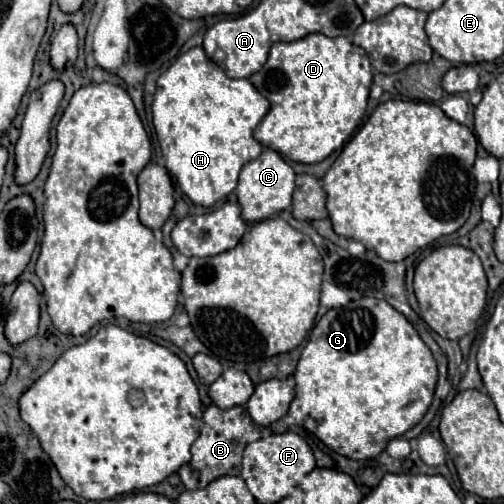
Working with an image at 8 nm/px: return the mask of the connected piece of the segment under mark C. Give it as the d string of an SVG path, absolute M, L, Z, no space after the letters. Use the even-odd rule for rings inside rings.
M264 148L256 160L248 162L242 168L240 178L238 178L236 196L240 202L240 208L242 208L242 218L246 222L258 222L276 212L290 208L292 192L294 192L294 178L296 178L296 174L289 163L276 150Z

